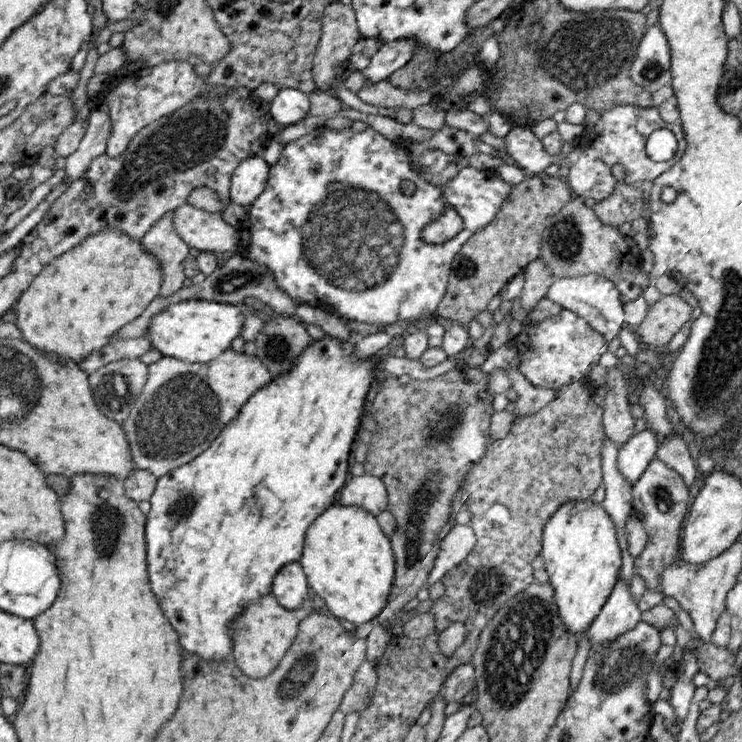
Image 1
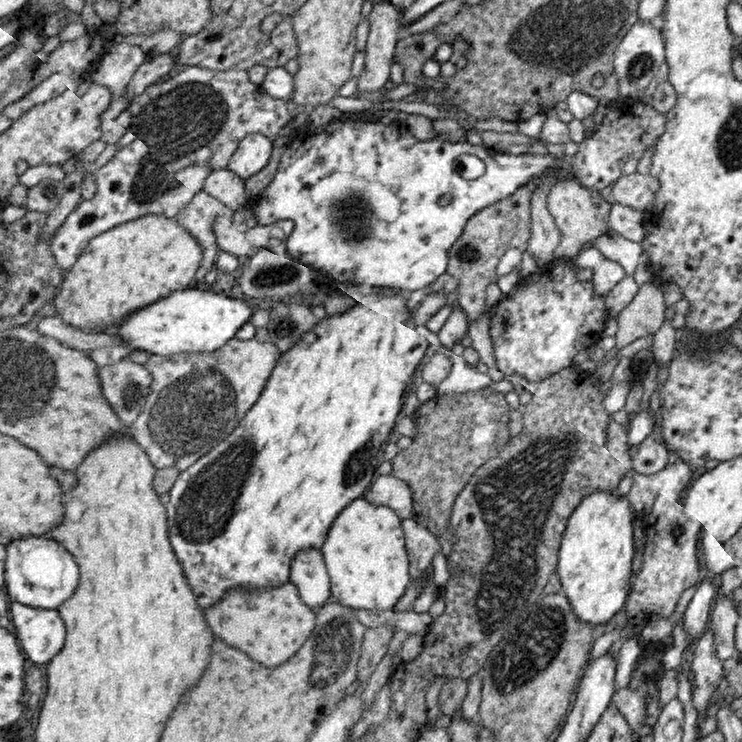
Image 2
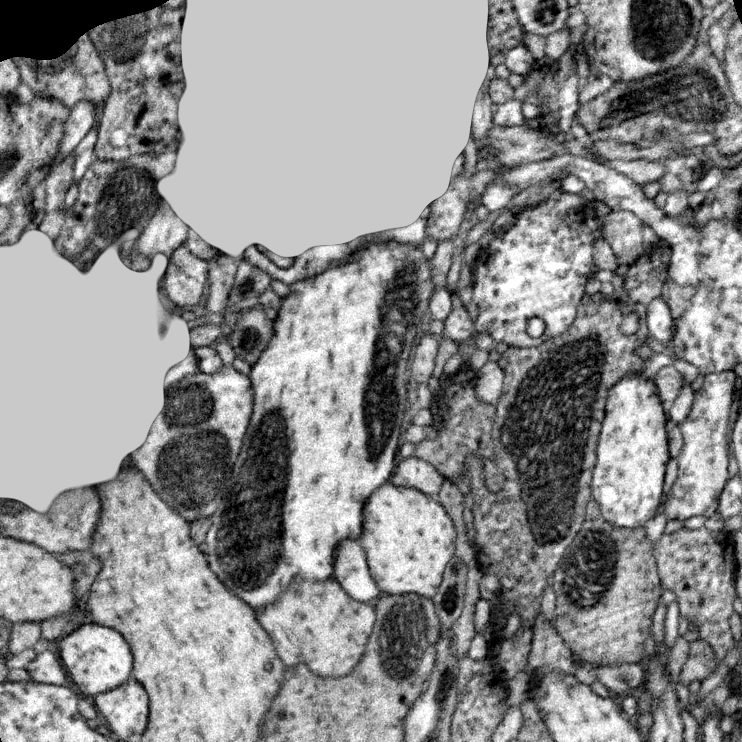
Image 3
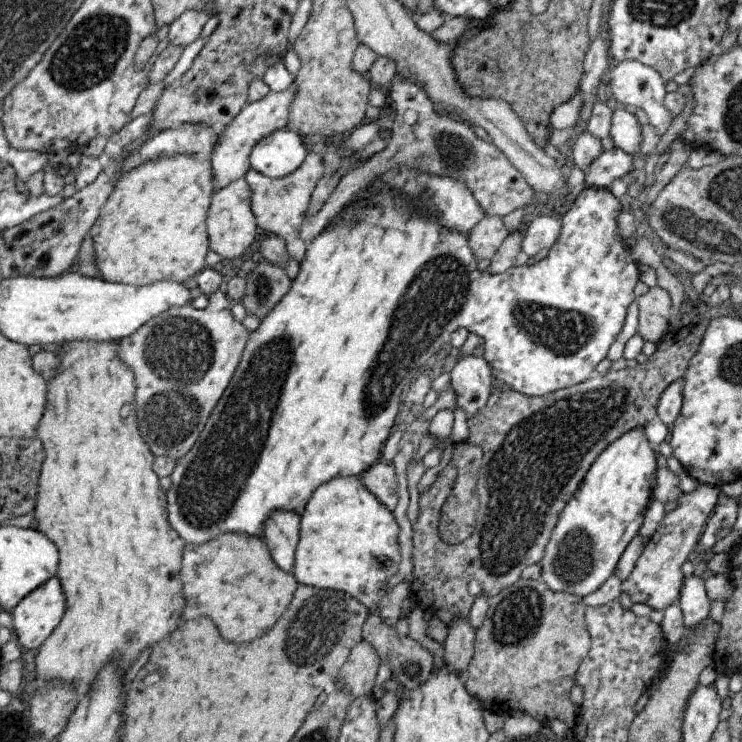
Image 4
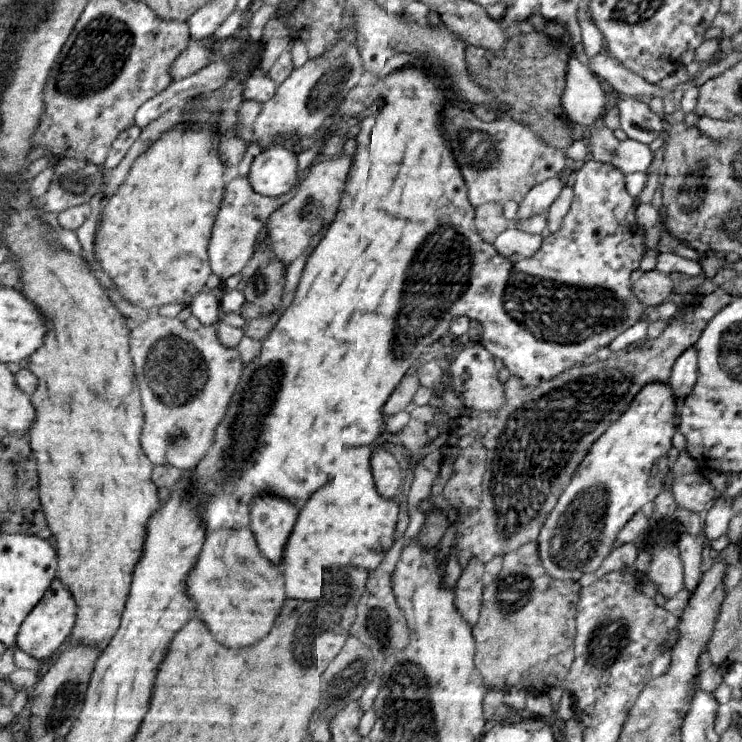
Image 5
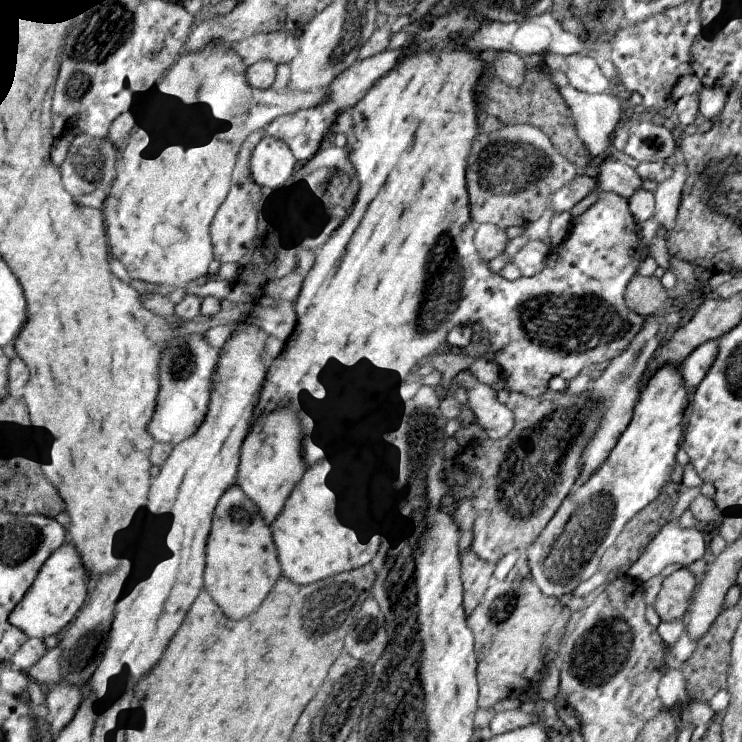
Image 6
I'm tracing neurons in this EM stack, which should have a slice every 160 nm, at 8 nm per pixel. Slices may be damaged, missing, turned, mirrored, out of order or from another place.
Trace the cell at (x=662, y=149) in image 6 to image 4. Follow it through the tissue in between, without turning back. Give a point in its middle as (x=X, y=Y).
(x=625, y=132)

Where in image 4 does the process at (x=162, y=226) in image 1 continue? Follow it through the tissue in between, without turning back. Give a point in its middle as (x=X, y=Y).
(x=230, y=159)

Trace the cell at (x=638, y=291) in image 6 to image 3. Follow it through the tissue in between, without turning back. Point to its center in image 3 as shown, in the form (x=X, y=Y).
(x=622, y=231)

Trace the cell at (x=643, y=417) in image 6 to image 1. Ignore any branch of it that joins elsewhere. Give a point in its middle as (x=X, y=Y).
(x=580, y=549)

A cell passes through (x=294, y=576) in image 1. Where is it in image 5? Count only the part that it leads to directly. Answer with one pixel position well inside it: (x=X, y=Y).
(x=270, y=519)

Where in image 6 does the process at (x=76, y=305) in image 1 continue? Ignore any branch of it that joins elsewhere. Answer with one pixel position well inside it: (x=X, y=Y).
(x=176, y=169)

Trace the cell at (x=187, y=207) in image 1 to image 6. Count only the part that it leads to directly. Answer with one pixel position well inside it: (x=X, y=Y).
(x=233, y=231)

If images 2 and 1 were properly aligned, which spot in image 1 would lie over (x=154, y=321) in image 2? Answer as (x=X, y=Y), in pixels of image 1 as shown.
(x=134, y=322)

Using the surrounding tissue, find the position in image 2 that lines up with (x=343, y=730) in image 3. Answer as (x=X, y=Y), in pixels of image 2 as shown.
(x=246, y=713)

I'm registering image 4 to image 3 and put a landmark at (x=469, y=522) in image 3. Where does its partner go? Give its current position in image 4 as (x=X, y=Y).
(x=418, y=545)

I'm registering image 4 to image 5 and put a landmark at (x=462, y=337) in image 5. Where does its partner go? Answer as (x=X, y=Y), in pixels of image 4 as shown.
(x=461, y=353)

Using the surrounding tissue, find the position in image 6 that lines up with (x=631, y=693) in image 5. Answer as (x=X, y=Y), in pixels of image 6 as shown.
(x=630, y=709)

